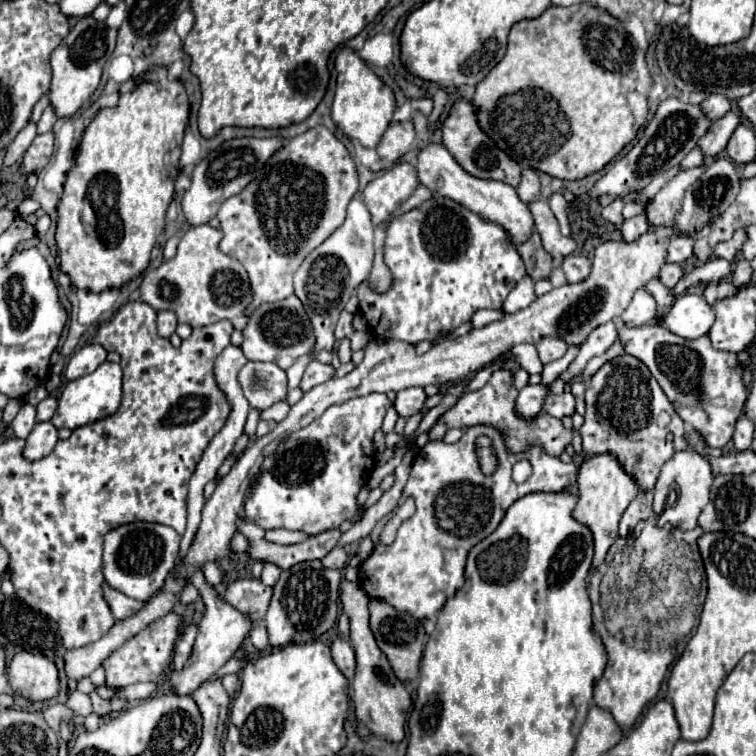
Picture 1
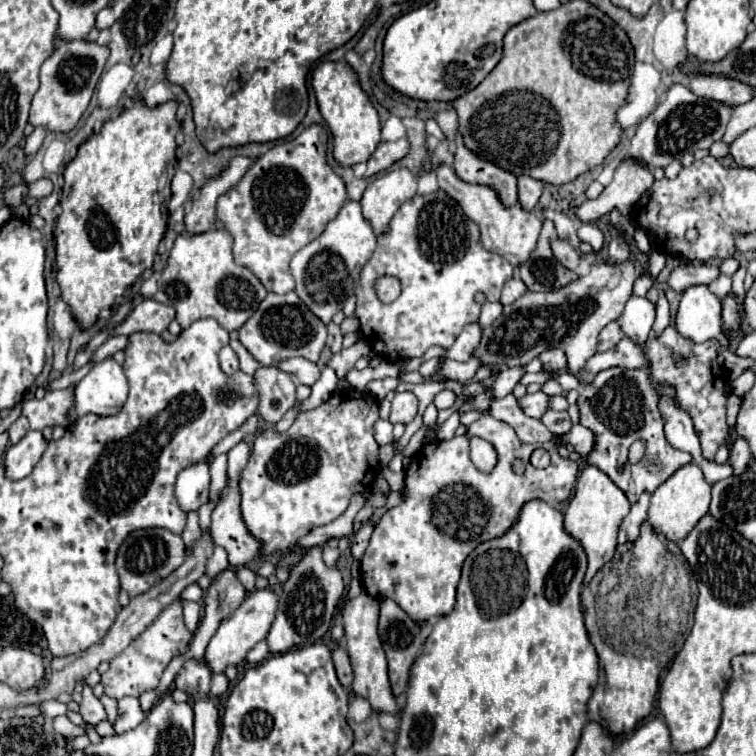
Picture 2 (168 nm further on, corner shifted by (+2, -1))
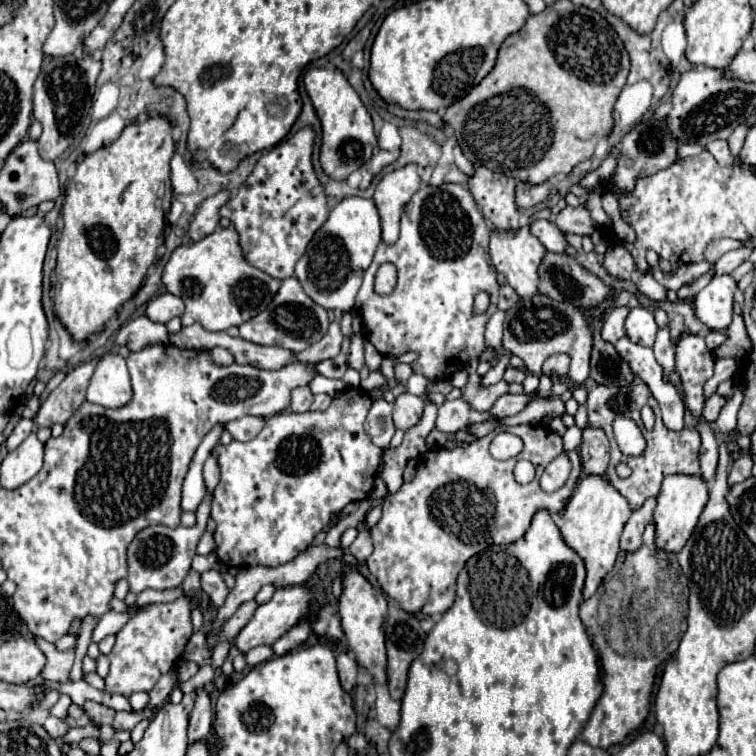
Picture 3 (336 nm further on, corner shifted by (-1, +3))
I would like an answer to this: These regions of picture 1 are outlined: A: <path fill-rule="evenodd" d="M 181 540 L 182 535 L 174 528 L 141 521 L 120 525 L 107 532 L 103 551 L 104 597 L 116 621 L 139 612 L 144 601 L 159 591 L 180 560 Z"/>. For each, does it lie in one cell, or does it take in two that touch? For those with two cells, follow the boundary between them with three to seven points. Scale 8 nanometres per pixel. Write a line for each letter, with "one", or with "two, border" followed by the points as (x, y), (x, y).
A: two, border (106, 583), (130, 597), (143, 601)

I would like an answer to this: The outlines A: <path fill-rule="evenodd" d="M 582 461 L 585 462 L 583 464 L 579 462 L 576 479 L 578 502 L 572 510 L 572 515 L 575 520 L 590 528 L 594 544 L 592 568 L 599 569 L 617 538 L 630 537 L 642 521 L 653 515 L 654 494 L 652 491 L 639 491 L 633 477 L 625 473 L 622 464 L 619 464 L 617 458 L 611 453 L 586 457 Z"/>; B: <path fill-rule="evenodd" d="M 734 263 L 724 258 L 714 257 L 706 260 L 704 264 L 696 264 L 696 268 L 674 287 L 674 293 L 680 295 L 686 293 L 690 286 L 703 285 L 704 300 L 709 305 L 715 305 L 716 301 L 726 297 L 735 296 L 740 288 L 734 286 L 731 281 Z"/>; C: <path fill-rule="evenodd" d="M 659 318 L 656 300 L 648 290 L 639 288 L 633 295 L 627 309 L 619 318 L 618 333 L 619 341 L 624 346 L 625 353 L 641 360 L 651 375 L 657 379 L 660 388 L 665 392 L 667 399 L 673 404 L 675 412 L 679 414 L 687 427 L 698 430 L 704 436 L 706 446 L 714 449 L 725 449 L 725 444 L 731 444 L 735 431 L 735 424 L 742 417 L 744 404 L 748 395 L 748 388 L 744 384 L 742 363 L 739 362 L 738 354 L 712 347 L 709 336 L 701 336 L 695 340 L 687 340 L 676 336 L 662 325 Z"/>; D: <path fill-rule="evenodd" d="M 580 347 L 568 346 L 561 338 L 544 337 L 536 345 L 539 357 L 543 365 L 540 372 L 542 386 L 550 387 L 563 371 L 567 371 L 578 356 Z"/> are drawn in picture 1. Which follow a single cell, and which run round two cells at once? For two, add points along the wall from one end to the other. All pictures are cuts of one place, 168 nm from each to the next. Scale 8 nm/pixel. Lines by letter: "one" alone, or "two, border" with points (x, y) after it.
A: two, border (640, 491), (621, 515), (618, 526), (620, 536)
B: two, border (730, 280), (723, 279), (703, 285)
C: two, border (655, 321), (635, 327), (628, 327), (619, 322)
D: two, border (568, 346), (564, 354), (544, 365)

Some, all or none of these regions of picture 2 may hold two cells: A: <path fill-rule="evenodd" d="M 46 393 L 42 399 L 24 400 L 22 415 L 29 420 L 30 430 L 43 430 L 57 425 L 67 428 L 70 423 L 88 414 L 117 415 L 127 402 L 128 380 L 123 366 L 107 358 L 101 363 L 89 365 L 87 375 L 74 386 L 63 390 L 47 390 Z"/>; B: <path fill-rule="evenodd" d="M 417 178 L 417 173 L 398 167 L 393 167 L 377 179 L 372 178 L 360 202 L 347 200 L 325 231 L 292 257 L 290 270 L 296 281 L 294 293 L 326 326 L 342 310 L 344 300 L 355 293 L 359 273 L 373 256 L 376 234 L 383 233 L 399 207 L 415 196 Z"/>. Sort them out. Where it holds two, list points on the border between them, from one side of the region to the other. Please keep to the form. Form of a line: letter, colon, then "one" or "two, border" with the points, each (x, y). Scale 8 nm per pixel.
A: two, border (74, 386), (73, 404), (67, 412), (67, 419), (70, 422)
B: two, border (360, 202), (363, 217), (376, 233)

